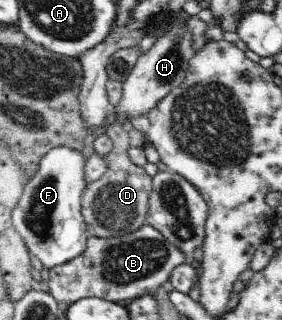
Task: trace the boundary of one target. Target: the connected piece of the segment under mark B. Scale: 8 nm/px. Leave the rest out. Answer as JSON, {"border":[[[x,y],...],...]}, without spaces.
{"border":[[[147,224],[119,237],[90,235],[86,244],[86,249],[75,259],[49,269],[49,292],[58,302],[71,304],[79,299],[95,297],[125,303],[143,293],[155,293],[169,280],[176,266],[189,262],[187,256],[171,245],[156,228]]]}

